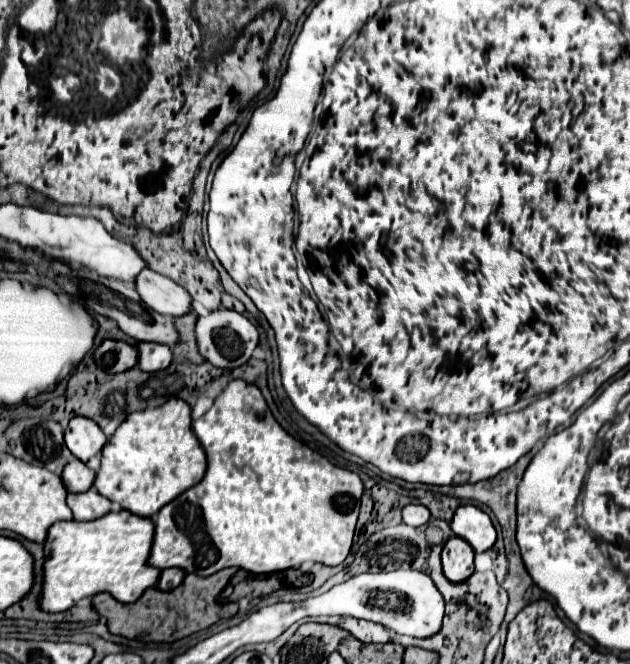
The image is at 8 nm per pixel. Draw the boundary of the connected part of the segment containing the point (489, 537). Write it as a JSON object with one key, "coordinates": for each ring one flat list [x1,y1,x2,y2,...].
{"coordinates":[[459,506,453,514,451,530,455,536,469,542,475,552,489,550,497,538,489,516,475,506]]}

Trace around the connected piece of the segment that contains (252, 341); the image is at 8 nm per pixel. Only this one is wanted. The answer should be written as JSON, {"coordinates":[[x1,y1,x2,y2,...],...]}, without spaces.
{"coordinates":[[221,308,221,312,209,312,207,316,201,316,197,320,195,330,197,330,199,352,203,352,203,356,217,368,233,370,247,364,249,358,253,356,253,350,259,344,257,328,245,316,233,310,225,310,225,308]]}

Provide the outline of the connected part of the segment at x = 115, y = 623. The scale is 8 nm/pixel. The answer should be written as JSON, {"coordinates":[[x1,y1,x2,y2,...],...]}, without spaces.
{"coordinates":[[225,568,209,578,199,576,185,576,181,586,177,586,171,592,157,592,157,588,149,588,143,592,139,602,133,604,121,604,115,602,109,594,97,594,91,600,91,606,107,620,107,628,111,634,119,634,125,638,147,638,153,642,171,642,181,640,197,630,205,630,217,620,231,618,237,612,237,604,217,604,217,596,227,586,231,574,235,574,237,568]]}

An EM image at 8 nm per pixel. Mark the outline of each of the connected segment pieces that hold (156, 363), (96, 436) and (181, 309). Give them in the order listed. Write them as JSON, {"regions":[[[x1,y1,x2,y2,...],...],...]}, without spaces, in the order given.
{"regions":[[[137,344,139,348,139,368,143,372,159,372,169,368,173,362,171,348,163,344]],[[81,416,69,420,69,426,65,430,65,444,75,458,87,462,91,456,101,452,105,442,107,438,93,420]],[[145,268,139,274,137,280,137,292,141,296,141,300,149,306,155,308,155,312,159,314,167,314,167,316,185,316,191,310,191,294,181,288,179,284,175,284,173,280]]]}

